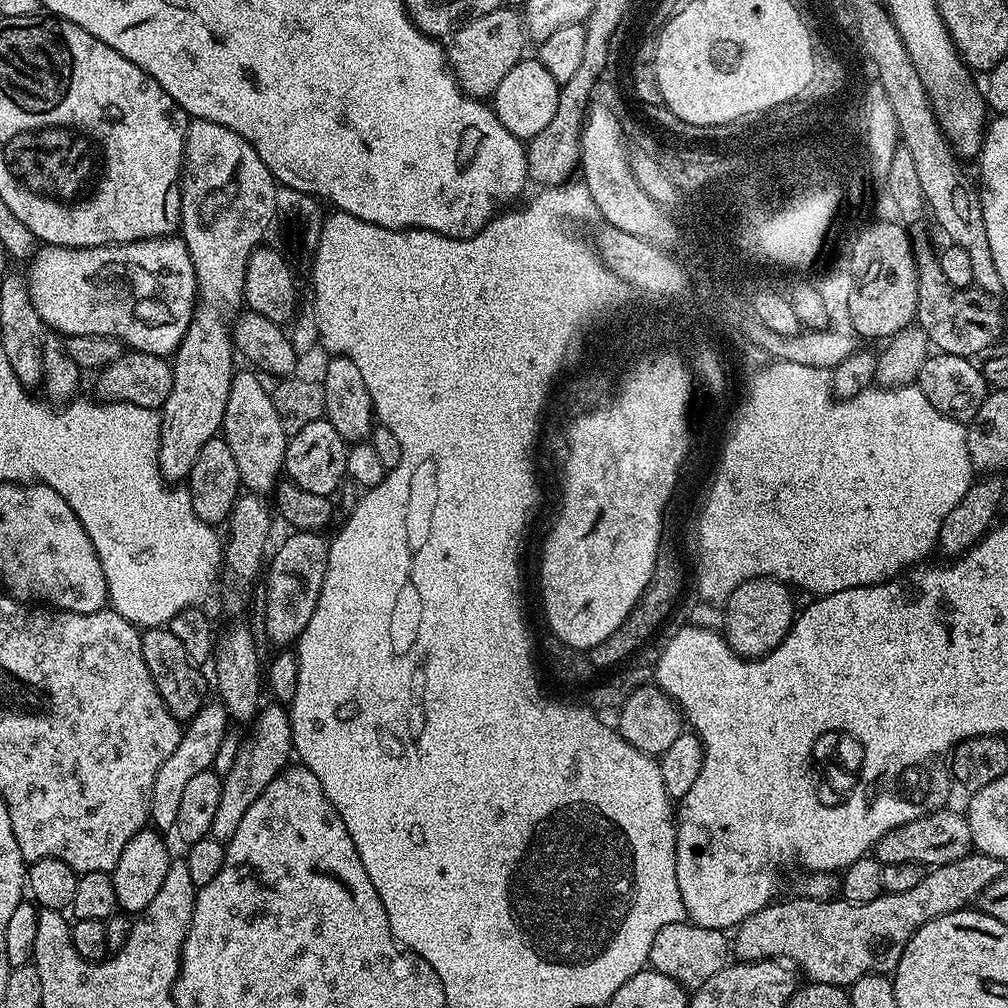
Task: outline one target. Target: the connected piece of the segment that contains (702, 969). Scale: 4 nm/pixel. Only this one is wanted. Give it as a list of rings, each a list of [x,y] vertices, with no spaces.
[[[691,922],[662,926],[654,938],[654,946],[650,946],[648,964],[655,971],[666,974],[666,978],[674,978],[674,982],[684,988],[695,990],[729,963],[730,940],[724,936],[727,935],[719,928],[703,928]]]

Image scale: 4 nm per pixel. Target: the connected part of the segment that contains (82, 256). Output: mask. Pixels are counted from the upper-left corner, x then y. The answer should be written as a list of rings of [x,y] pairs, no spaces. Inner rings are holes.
[[[175,235],[93,248],[44,244],[32,253],[26,267],[30,302],[34,302],[38,318],[42,318],[53,333],[64,338],[78,334],[113,336],[129,349],[168,358],[182,342],[198,303],[194,262],[183,239]]]

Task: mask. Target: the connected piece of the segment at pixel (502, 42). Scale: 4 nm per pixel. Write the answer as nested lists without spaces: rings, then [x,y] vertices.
[[[501,6],[490,10],[490,14],[482,14],[478,18],[471,20],[469,24],[464,24],[451,33],[446,44],[446,64],[452,69],[453,76],[460,81],[460,87],[464,89],[467,96],[477,98],[495,97],[498,85],[502,83],[502,78],[514,70],[514,66],[525,55],[524,42],[526,43],[526,33],[524,22],[519,11],[516,12],[507,6]]]

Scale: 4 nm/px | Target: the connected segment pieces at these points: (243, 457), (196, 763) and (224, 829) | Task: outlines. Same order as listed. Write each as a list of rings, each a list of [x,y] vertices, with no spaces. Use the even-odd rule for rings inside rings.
[[[237,371],[233,375],[230,398],[226,402],[222,438],[234,453],[241,485],[249,493],[268,494],[275,489],[284,472],[290,434],[282,426],[282,418],[278,418],[271,391],[267,387],[264,389],[263,382],[259,380],[261,377],[255,371],[247,371]]]
[[[205,703],[204,707],[198,710],[196,717],[187,721],[178,742],[178,750],[174,750],[170,758],[166,758],[166,762],[158,770],[158,778],[154,778],[154,790],[150,794],[150,810],[152,811],[150,820],[157,829],[175,829],[186,782],[190,782],[194,774],[215,765],[216,755],[220,752],[220,743],[224,740],[224,731],[227,730],[228,724],[230,725],[230,717],[223,703],[215,703]]]
[[[275,702],[261,707],[254,723],[252,733],[244,740],[244,745],[236,752],[232,760],[232,769],[223,773],[222,802],[218,802],[218,814],[214,814],[214,826],[210,833],[211,839],[227,842],[234,838],[246,810],[254,806],[258,794],[270,786],[270,782],[285,768],[289,767],[293,759],[292,747],[292,718],[287,707]]]

